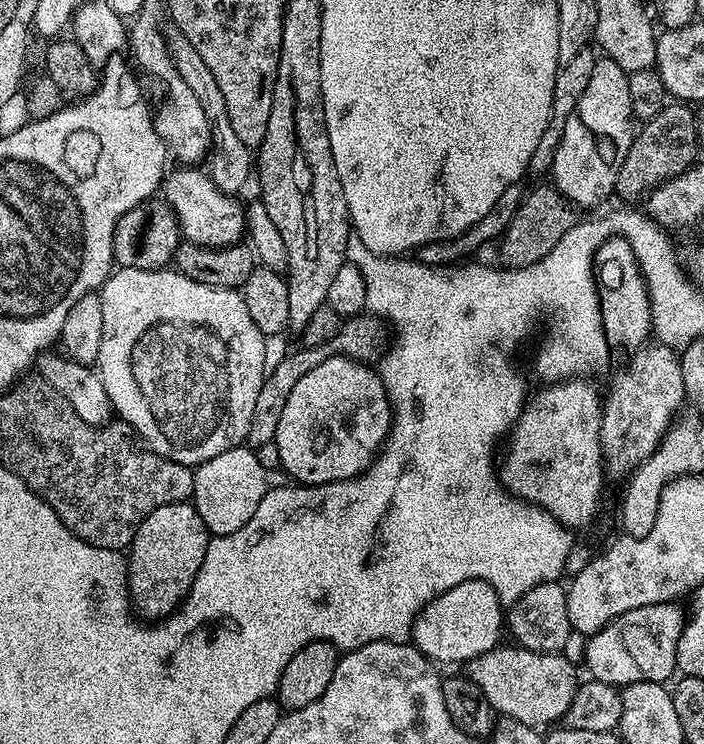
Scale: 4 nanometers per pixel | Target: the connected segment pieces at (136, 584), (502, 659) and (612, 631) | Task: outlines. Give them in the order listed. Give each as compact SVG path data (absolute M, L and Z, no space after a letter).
M191 502L163 504L141 522L126 559L128 599L145 621L159 622L180 607L202 566L202 558L206 558L209 541L206 522Z
M497 646L469 660L466 675L482 690L492 711L500 716L518 718L533 726L555 725L563 721L578 687L576 668L559 652L535 652L529 648Z
M676 602L647 604L614 618L602 630L591 633L587 637L588 645L584 648L587 675L613 686L634 682L664 684L668 679L671 681L672 672L677 671L678 638L686 623L685 609L683 612L678 605Z

